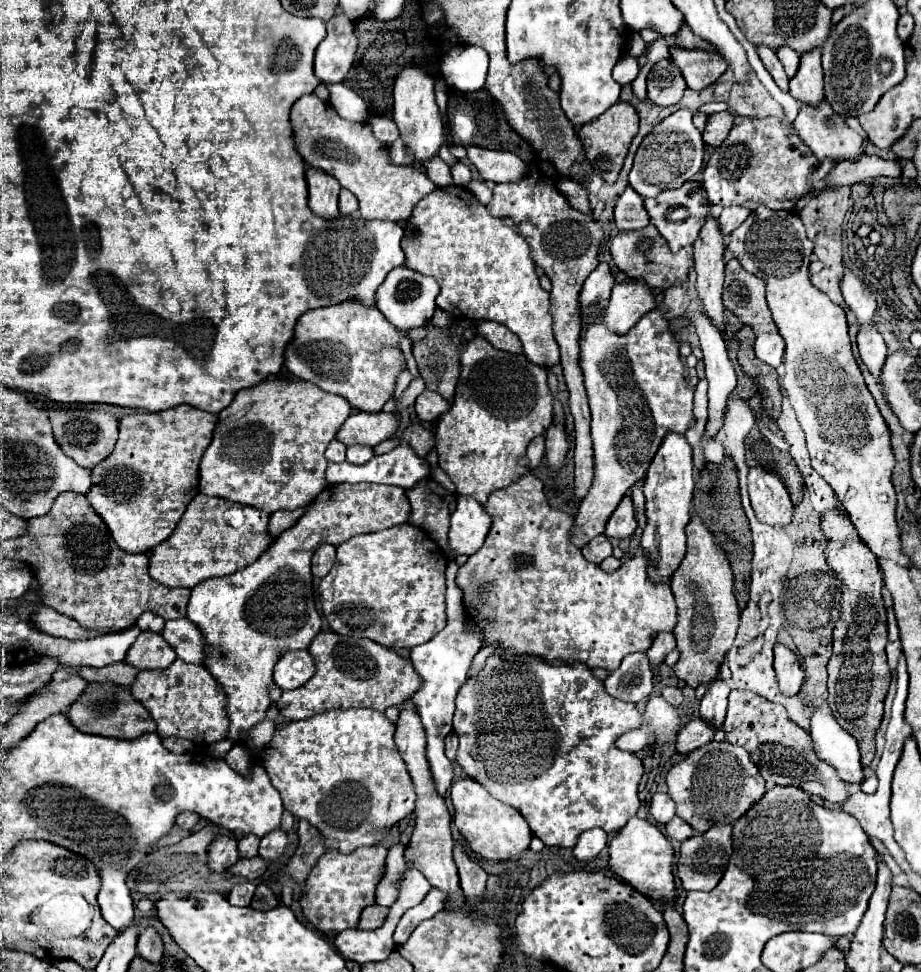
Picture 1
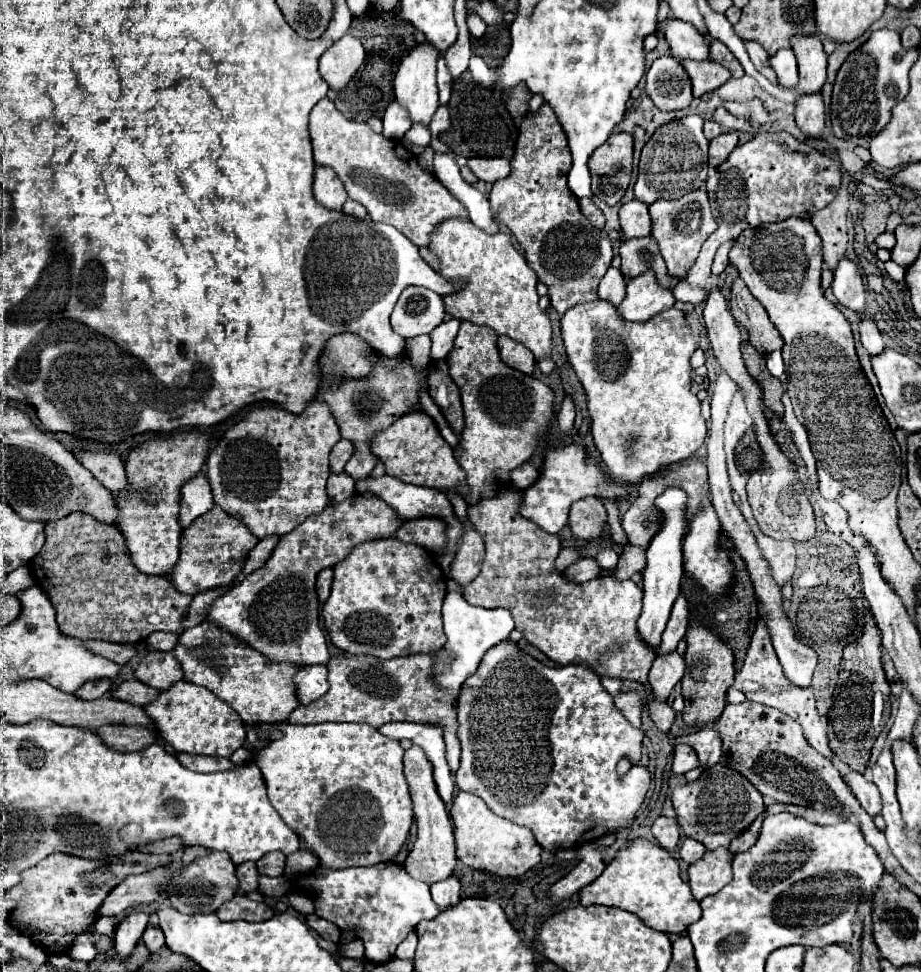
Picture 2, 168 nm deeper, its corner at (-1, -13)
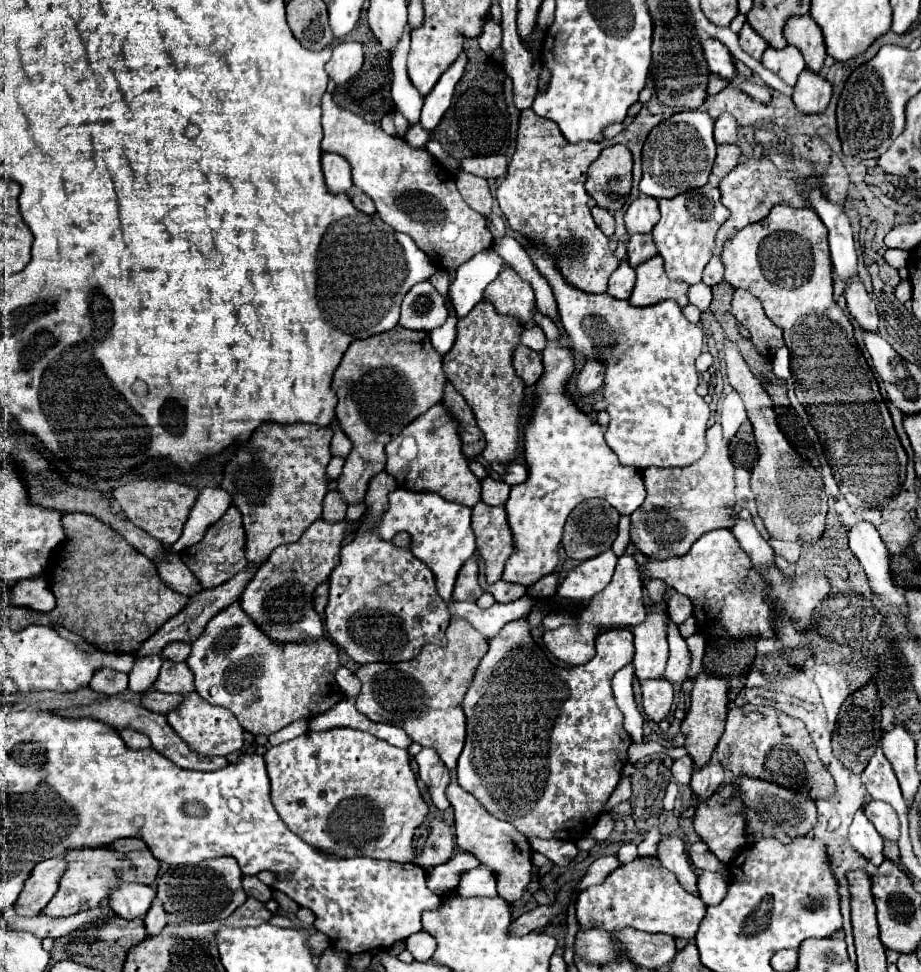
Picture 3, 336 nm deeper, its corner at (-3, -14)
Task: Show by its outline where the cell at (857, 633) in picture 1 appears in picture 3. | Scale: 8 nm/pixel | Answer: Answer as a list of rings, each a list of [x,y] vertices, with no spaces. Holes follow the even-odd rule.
[[[870,682],[862,688],[858,688],[852,696],[848,696],[848,700],[842,704],[840,708],[840,718],[836,722],[836,730],[832,734],[832,748],[834,748],[834,756],[852,772],[862,774],[866,764],[870,762],[870,758],[874,756],[878,742],[882,738],[882,728],[880,728],[880,698],[876,692],[876,686]]]

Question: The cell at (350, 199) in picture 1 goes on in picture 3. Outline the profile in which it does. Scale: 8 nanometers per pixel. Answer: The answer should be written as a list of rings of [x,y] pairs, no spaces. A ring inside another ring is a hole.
[[[354,192],[354,194],[352,194],[352,202],[354,202],[354,206],[356,206],[358,210],[362,210],[362,212],[366,212],[366,214],[374,214],[374,212],[376,212],[374,202],[372,202],[366,194],[362,194],[362,192]]]

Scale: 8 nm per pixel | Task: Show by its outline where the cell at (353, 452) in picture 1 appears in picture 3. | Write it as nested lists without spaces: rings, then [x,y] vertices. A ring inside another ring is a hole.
[[[396,324],[384,334],[354,340],[350,344],[332,382],[338,394],[336,418],[354,444],[336,484],[336,490],[348,506],[364,500],[370,478],[386,466],[384,446],[414,418],[442,400],[444,384],[442,356],[432,346],[428,332],[408,330]]]

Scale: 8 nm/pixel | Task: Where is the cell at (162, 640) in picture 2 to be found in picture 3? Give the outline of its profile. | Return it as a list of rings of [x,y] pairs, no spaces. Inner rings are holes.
[[[172,642],[162,650],[162,658],[172,662],[186,662],[188,654],[190,654],[190,644],[182,644],[182,642]]]

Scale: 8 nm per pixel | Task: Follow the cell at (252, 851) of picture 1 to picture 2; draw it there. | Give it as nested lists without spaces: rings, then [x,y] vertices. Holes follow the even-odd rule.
[[[254,861],[240,863],[236,867],[236,875],[238,875],[238,881],[240,881],[240,891],[242,893],[250,893],[250,891],[258,889],[258,869],[256,869]]]

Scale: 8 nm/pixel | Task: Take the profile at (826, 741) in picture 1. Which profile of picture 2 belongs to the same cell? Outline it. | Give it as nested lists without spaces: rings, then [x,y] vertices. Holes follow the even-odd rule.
[[[832,757],[832,763],[838,771],[844,771],[844,781],[850,787],[850,791],[854,793],[854,797],[860,801],[864,811],[870,815],[878,815],[880,813],[880,793],[878,793],[876,785],[872,781],[868,781],[862,773],[858,773],[852,767],[848,767],[846,763],[842,763],[838,757]]]

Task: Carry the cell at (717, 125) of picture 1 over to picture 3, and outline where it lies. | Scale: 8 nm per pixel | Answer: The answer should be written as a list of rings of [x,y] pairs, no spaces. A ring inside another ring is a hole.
[[[720,144],[712,174],[716,174],[718,178],[724,178],[728,172],[732,172],[736,168],[738,158],[740,158],[740,148],[736,144]]]

